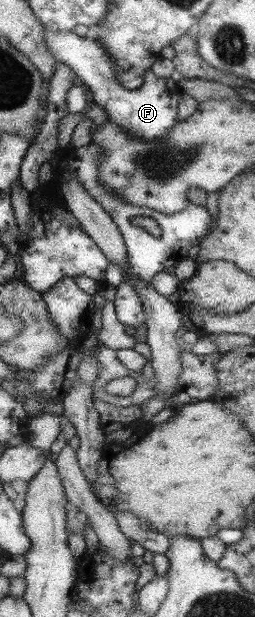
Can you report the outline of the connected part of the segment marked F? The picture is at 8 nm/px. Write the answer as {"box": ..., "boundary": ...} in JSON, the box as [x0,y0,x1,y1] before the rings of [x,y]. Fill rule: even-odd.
{"box":[43,27,181,141],"boundary":[[[43,27],[43,41],[49,55],[53,55],[53,59],[58,63],[67,65],[86,85],[94,103],[97,103],[97,107],[101,107],[101,111],[107,115],[108,123],[139,141],[159,139],[174,127],[181,91],[170,79],[159,78],[148,68],[143,71],[144,83],[141,87],[123,89],[115,79],[117,76],[115,61],[103,51],[103,47],[98,45],[96,39],[81,38],[71,30],[49,30]]]}

